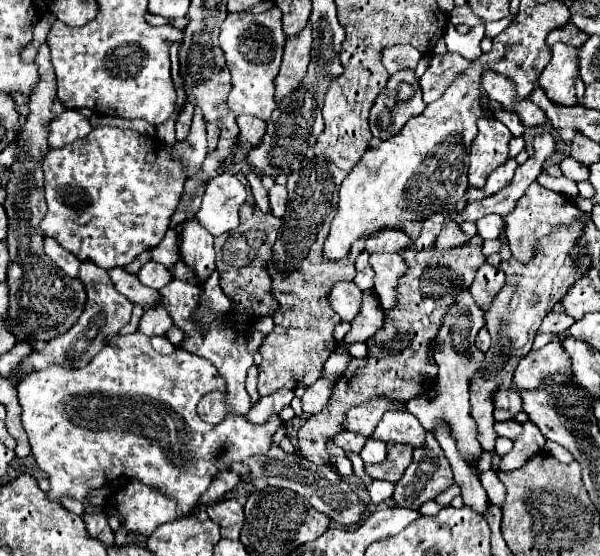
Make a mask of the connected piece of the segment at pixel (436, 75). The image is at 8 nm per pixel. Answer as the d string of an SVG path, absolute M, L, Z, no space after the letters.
M432 53L430 65L426 73L420 77L420 87L424 93L424 101L432 103L438 97L442 97L444 91L448 89L456 75L464 73L464 69L470 65L468 59L464 59L458 53Z

